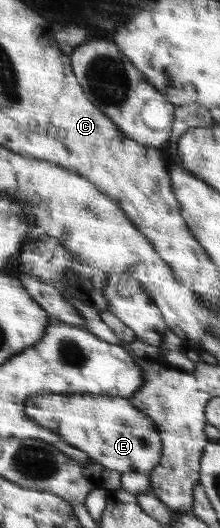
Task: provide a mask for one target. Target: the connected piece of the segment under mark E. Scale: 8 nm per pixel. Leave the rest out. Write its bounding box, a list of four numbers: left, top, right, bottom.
[26,393,163,474]

